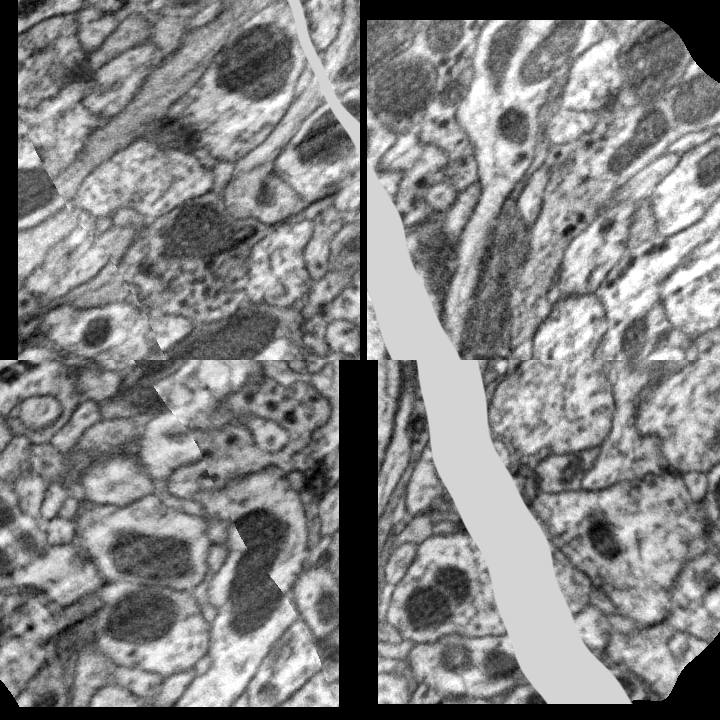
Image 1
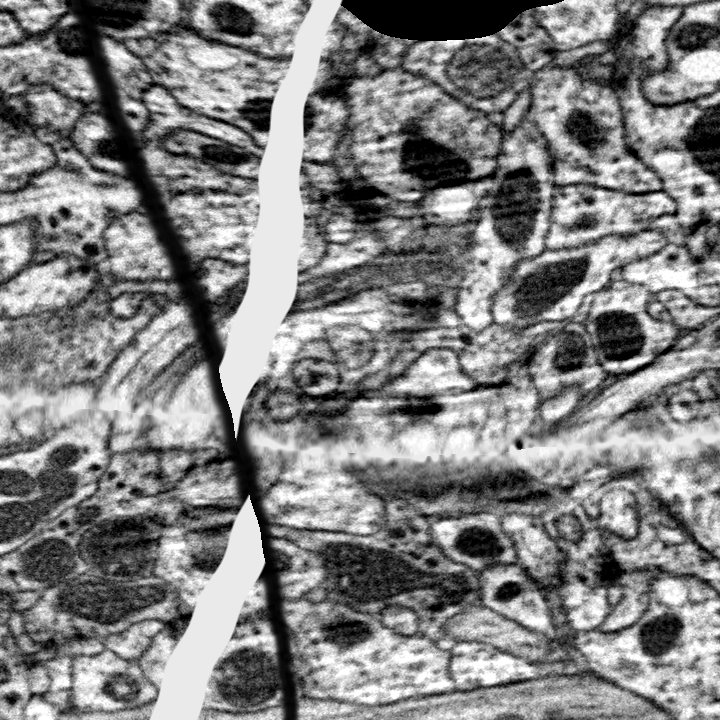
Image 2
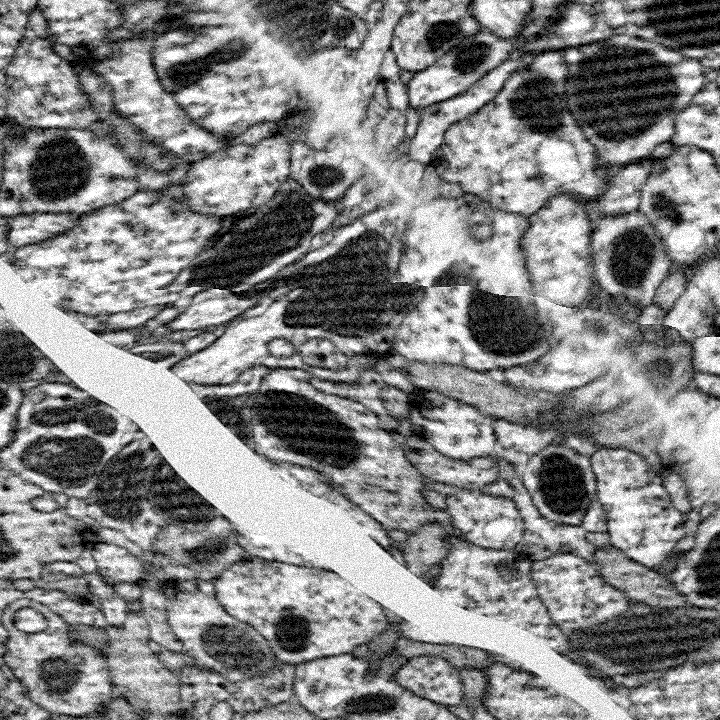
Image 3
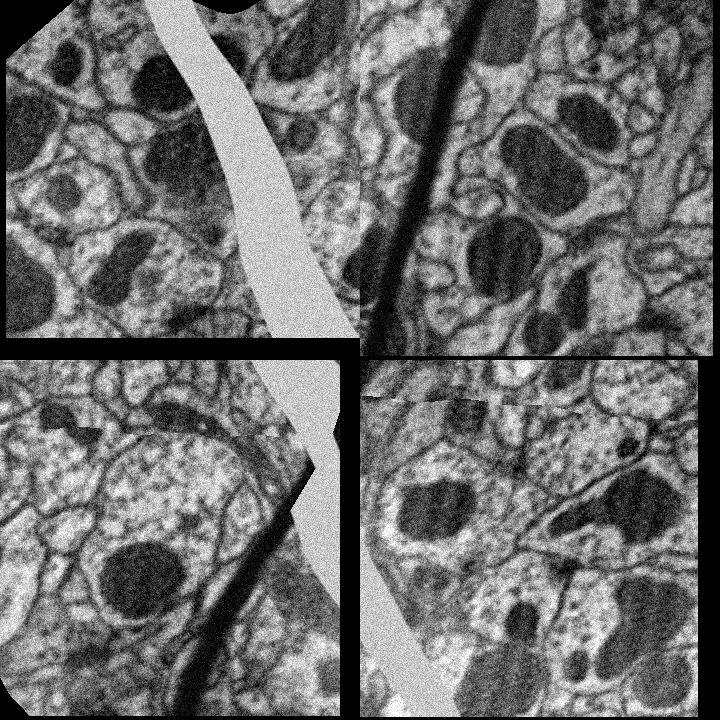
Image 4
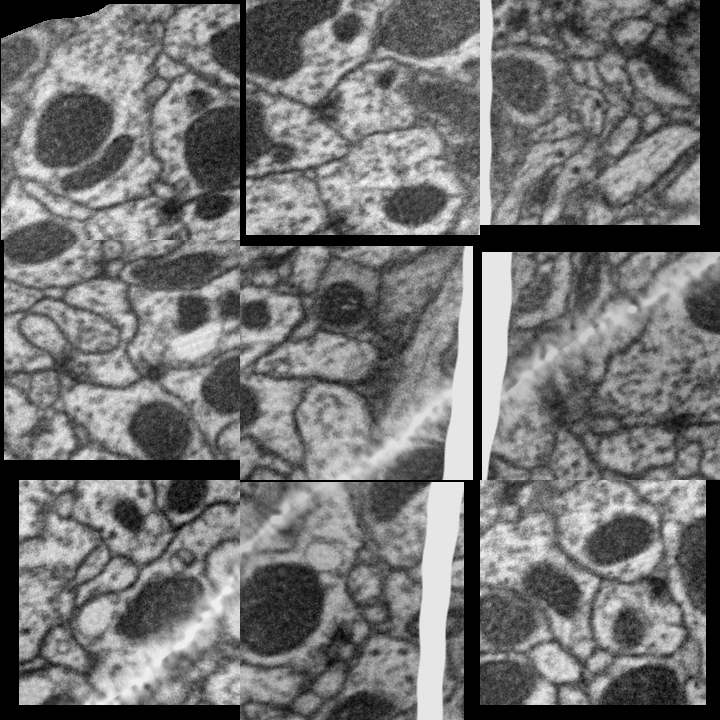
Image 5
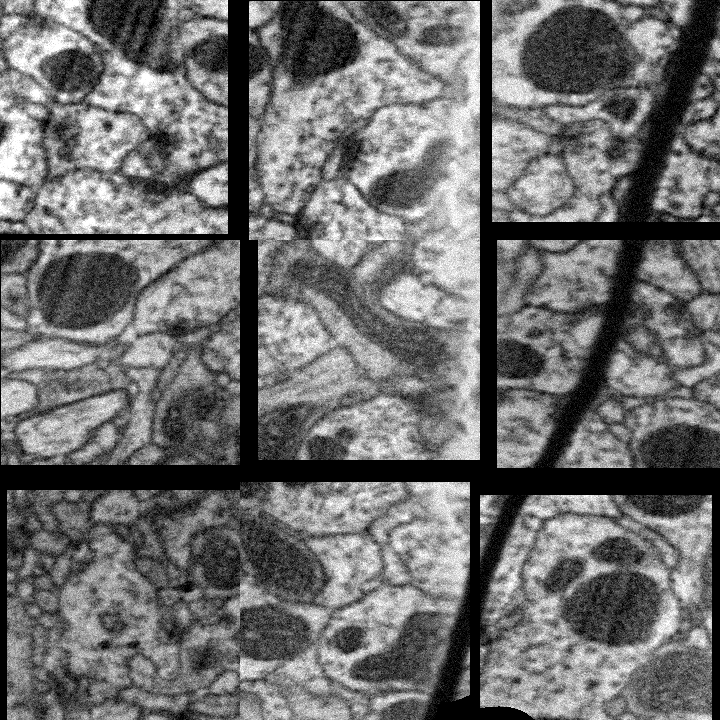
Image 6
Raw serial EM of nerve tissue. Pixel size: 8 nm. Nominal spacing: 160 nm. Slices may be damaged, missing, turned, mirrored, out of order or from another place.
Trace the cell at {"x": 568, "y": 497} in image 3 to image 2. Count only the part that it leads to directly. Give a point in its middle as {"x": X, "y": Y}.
{"x": 477, "y": 540}

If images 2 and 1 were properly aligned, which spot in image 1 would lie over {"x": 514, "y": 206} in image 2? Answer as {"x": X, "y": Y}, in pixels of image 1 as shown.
{"x": 320, "y": 598}

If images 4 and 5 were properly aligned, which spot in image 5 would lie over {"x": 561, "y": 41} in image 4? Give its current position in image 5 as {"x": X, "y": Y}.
{"x": 106, "y": 570}

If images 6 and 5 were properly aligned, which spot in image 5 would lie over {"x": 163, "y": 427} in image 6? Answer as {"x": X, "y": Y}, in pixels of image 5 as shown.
{"x": 578, "y": 167}

